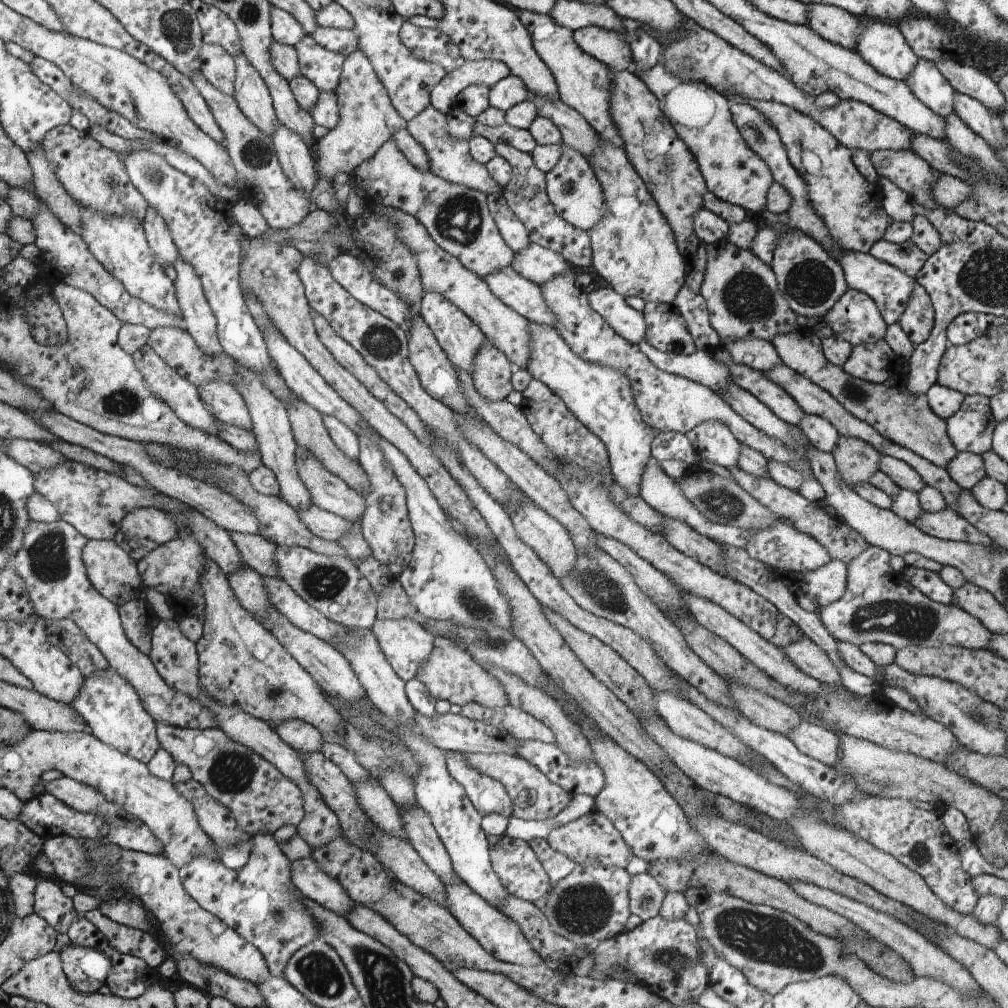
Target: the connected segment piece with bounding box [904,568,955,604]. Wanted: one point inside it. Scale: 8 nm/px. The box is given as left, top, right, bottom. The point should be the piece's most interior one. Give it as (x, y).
(929, 583)

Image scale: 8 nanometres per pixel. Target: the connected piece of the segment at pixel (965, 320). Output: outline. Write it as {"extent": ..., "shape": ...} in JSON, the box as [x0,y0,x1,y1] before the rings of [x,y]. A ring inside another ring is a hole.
{"extent":[947,312,989,345],"shape":[[[965,312],[959,314],[948,325],[947,340],[951,345],[964,345],[980,338],[986,332],[989,323],[986,313]]]}

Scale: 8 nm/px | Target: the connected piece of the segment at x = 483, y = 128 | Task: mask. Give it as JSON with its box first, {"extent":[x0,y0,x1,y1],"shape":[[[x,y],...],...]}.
{"extent":[472,121,538,154],"shape":[[[475,121],[472,130],[474,134],[491,141],[493,145],[498,144],[498,142],[506,142],[506,144],[528,154],[532,154],[538,146],[538,142],[529,130],[520,129],[507,122],[502,126],[492,128]]]}

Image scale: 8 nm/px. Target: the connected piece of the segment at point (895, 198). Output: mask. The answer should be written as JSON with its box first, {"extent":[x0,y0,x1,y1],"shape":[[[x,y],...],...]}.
{"extent":[878,176,916,222],"shape":[[[879,176],[878,185],[884,194],[884,210],[891,221],[912,222],[916,212],[906,191],[888,180],[886,176]]]}

